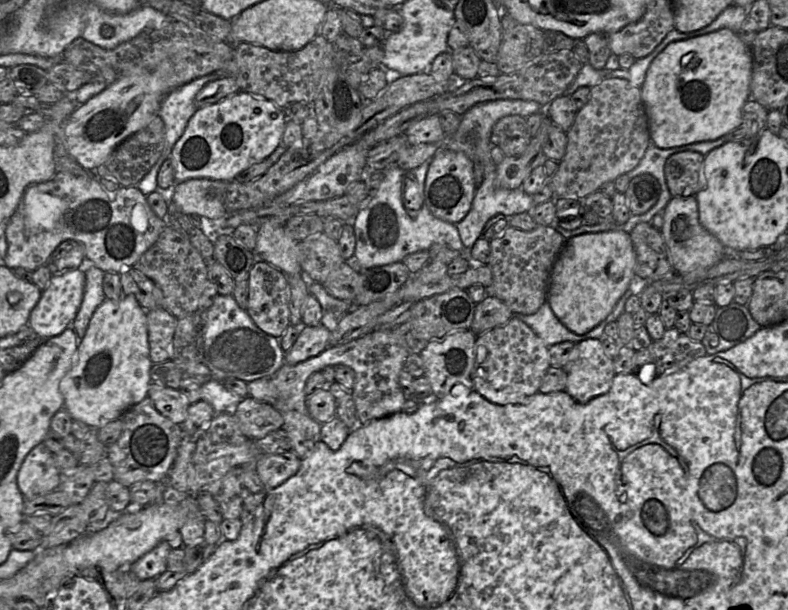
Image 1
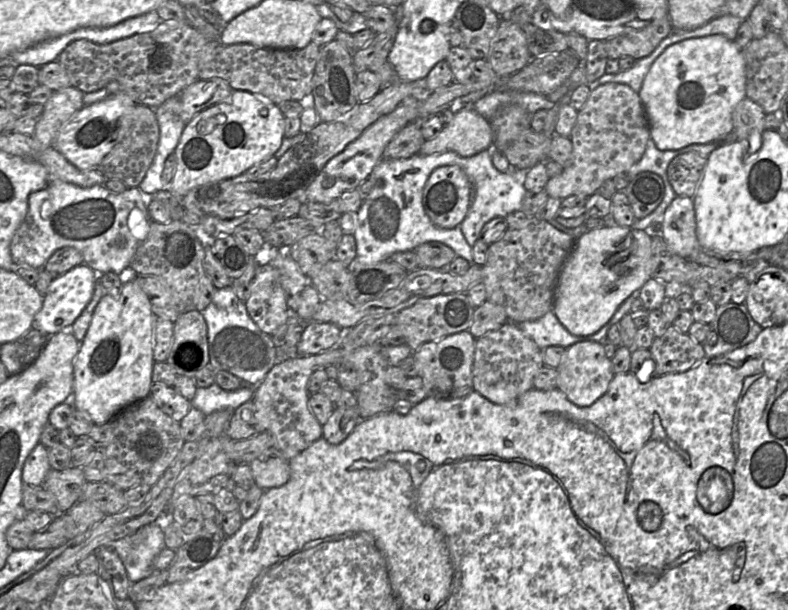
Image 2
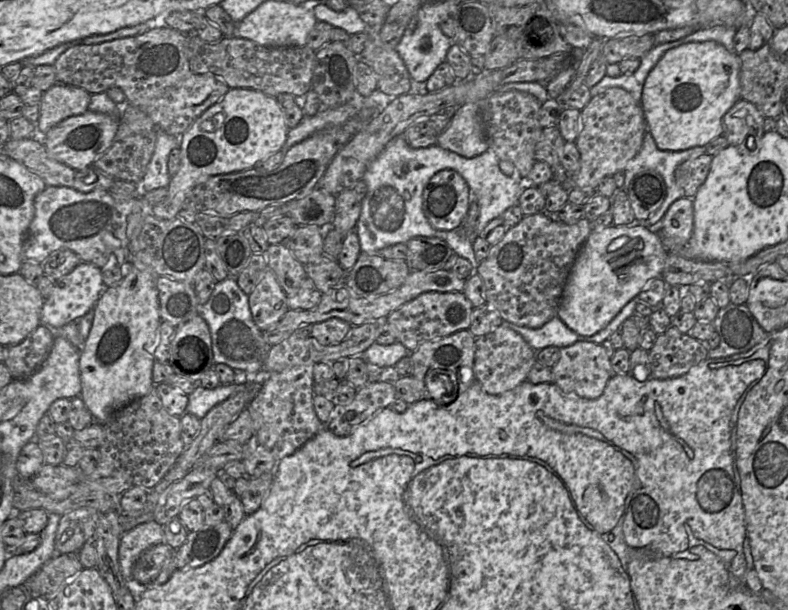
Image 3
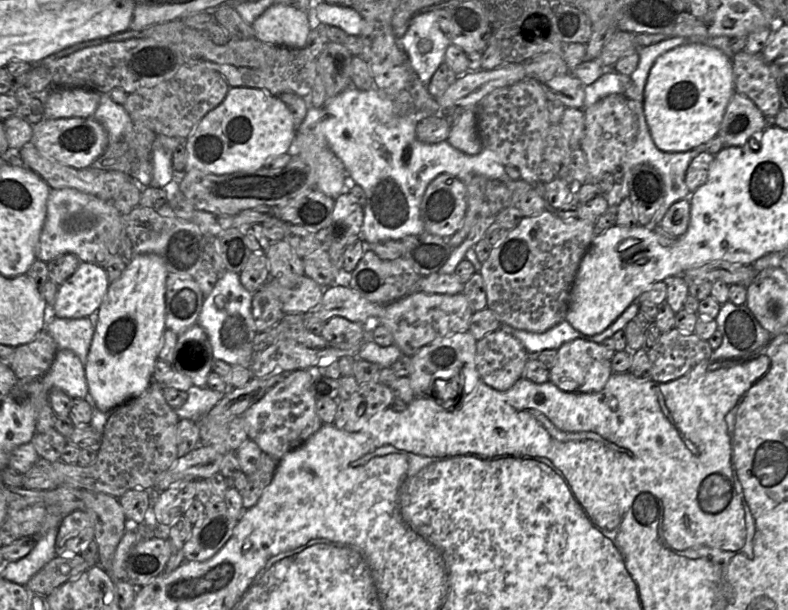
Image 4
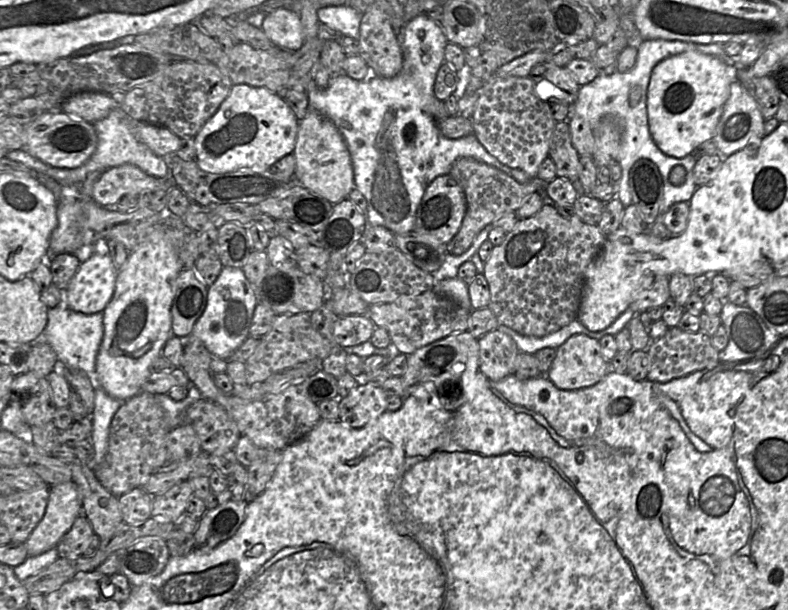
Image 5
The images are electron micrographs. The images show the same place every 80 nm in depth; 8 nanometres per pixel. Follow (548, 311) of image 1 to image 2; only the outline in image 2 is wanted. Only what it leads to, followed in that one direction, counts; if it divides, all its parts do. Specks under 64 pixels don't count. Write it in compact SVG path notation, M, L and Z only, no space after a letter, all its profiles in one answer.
M640 290L634 291L617 309L610 320L596 333L587 336L576 336L571 334L558 320L555 313L551 310L544 316L533 321L510 321L511 323L527 334L541 349L548 346L561 346L568 348L571 345L582 341L600 342L607 336L607 332L614 324L630 312L633 301L640 296Z

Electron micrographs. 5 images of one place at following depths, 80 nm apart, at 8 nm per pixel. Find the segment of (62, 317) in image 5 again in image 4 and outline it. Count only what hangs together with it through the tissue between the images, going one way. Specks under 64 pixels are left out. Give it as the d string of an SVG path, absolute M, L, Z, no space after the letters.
M97 311L90 314L89 317L77 319L55 316L47 325L46 330L54 338L59 349L71 350L85 364L97 320Z

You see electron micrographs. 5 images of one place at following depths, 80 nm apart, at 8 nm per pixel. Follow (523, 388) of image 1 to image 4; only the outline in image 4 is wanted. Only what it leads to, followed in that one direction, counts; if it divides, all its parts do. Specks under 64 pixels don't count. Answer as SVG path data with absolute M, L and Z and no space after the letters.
M501 329L495 330L495 331L487 334L487 335L485 335L483 338L481 338L480 340L478 340L476 342L476 366L477 366L478 373L480 375L480 379L487 386L489 386L489 387L491 387L495 390L498 390L498 391L506 391L506 390L512 388L520 379L524 379L523 378L524 367L525 367L525 364L526 364L526 362L527 362L527 360L529 359L530 356L536 356L536 355L530 355L518 339L516 339L511 334L508 334L508 333L502 331Z

